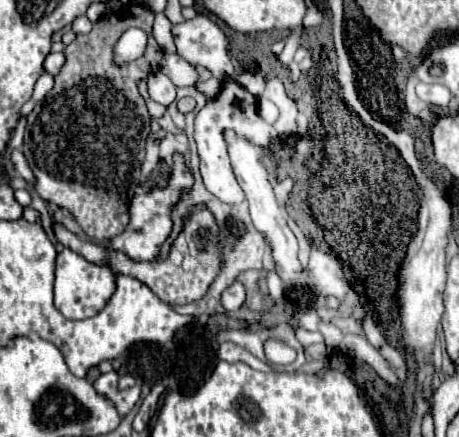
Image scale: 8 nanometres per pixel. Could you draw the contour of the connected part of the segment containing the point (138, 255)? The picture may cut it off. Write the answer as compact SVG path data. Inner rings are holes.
M174 154L172 158L172 170L170 170L170 178L168 178L168 186L166 188L152 188L148 194L136 194L130 204L128 204L128 214L130 214L130 222L126 226L126 230L118 236L118 252L124 252L130 260L142 262L154 262L158 260L160 248L166 242L166 238L172 232L172 210L178 206L178 202L184 198L186 192L190 192L194 184L194 176L190 170L190 164L184 160L182 154Z

